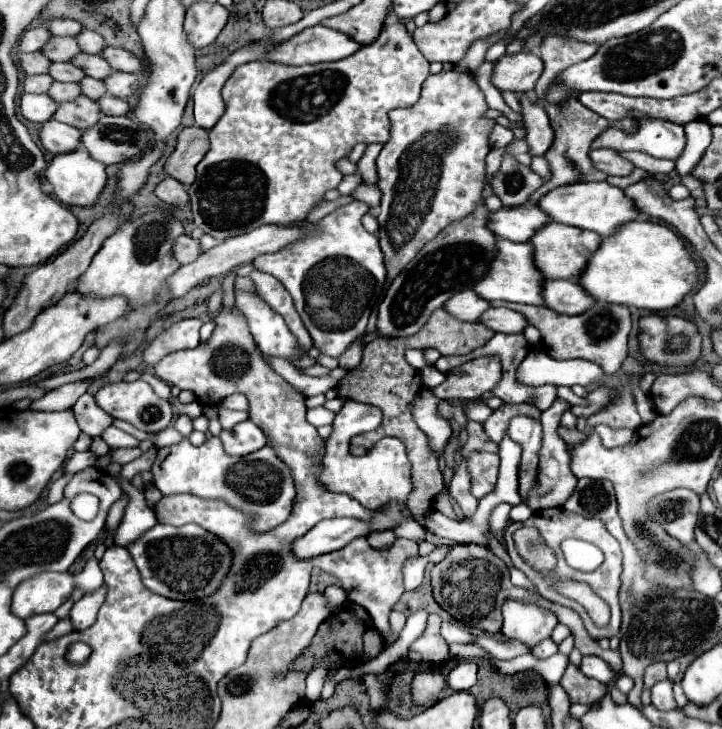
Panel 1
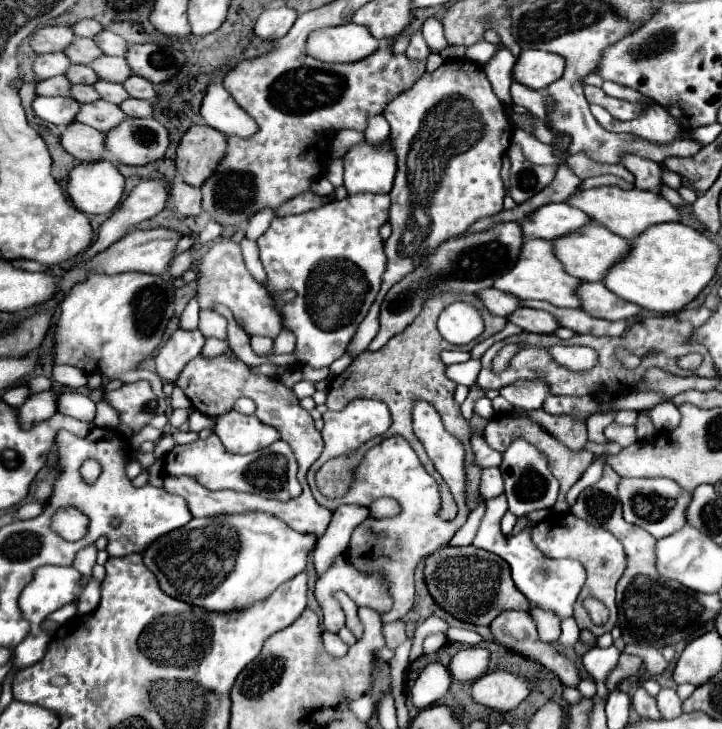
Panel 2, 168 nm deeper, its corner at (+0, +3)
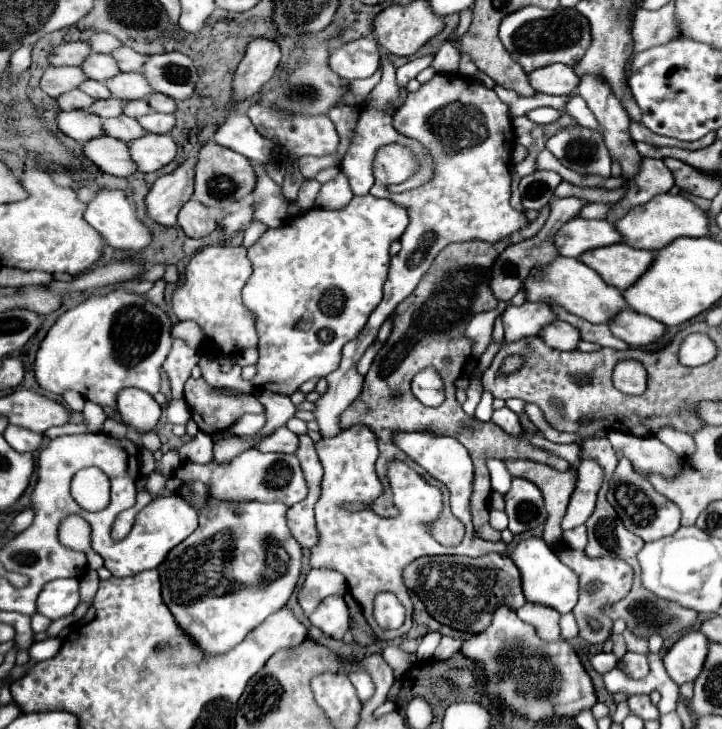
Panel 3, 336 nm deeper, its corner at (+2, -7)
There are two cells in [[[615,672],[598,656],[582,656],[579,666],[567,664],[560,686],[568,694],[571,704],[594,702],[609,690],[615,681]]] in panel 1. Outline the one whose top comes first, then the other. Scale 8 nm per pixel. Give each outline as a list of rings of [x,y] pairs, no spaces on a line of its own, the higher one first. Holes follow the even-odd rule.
[[[582,656],[579,669],[585,677],[600,681],[606,686],[612,685],[617,677],[608,663],[598,656]]]
[[[571,663],[567,664],[559,684],[568,694],[571,704],[589,705],[590,702],[594,702],[609,690],[609,686],[606,684],[585,677],[579,666]]]

